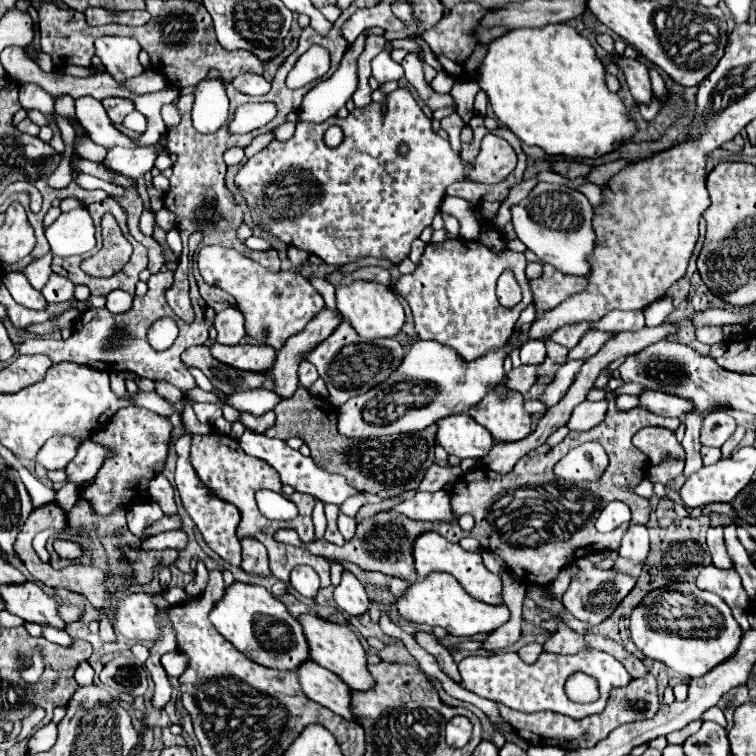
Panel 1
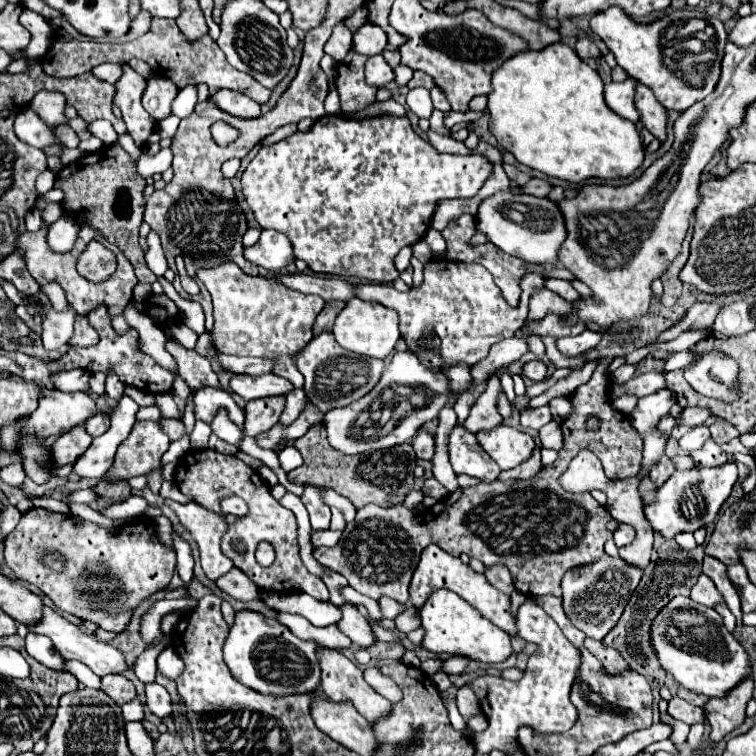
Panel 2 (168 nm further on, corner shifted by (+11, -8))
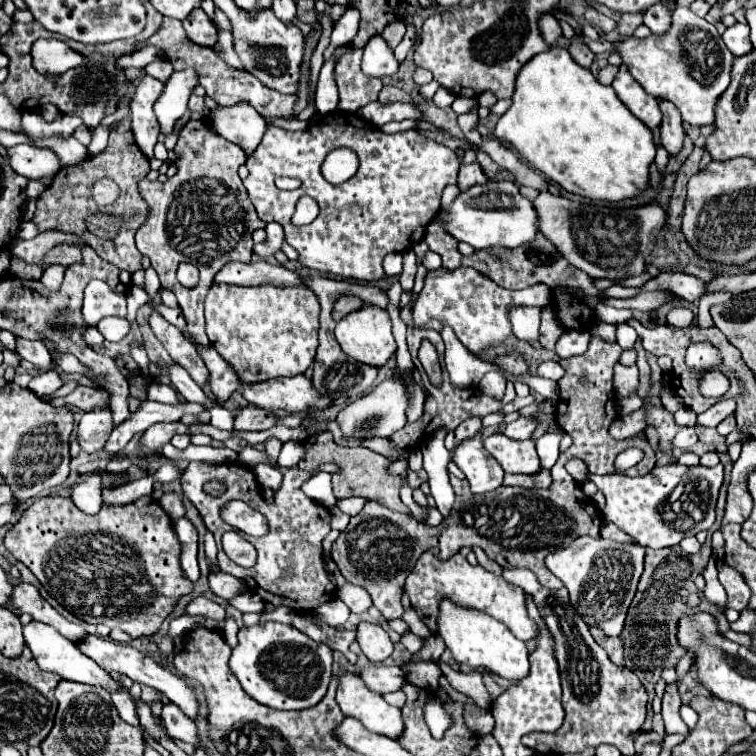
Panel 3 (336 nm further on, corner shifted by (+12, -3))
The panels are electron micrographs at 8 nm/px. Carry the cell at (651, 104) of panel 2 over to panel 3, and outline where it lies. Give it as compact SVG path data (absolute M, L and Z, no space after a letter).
M658 100L658 108L662 112L662 122L660 122L660 140L662 140L662 146L670 154L676 154L676 152L680 152L682 140L684 140L684 128L682 128L680 112L668 100Z

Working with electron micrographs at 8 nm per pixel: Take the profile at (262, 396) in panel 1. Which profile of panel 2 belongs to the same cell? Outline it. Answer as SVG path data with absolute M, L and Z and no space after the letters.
M205 387L205 389L199 389L195 393L195 417L205 421L205 423L211 423L211 419L215 417L217 409L227 409L229 411L229 417L233 419L233 423L237 423L241 429L243 429L243 411L237 407L237 403L233 401L233 397L223 391L223 389L213 389L213 387Z

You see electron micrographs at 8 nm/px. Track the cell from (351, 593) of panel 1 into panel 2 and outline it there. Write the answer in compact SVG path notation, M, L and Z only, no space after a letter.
M349 603L341 605L341 613L343 613L343 619L339 621L339 629L359 647L373 647L375 645L375 635L371 631L371 625L369 621Z

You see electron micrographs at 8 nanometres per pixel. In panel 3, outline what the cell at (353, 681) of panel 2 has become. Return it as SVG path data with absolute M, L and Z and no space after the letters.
M340 672L336 702L340 704L344 716L360 718L372 732L384 734L388 738L398 738L404 730L400 708L390 706L380 694L372 692L358 672Z

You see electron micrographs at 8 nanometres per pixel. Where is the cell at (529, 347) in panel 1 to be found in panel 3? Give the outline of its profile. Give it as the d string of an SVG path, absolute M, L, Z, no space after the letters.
M542 362L538 366L538 376L548 378L548 380L558 380L564 376L564 368L558 362Z

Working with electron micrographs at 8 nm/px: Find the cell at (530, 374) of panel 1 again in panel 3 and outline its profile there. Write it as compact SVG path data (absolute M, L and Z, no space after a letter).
M472 416L472 418L464 420L464 422L454 430L456 442L460 442L460 440L464 440L464 438L472 438L472 436L476 436L476 434L480 434L480 432L482 432L482 418L480 418L480 416Z

